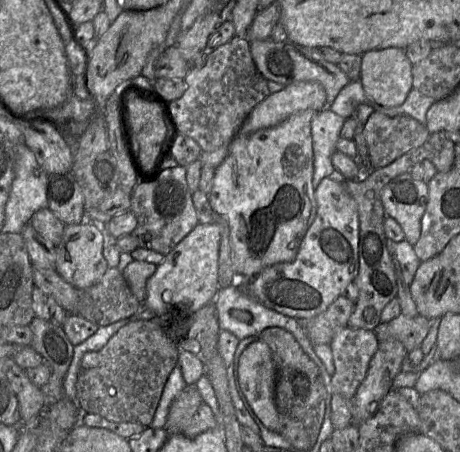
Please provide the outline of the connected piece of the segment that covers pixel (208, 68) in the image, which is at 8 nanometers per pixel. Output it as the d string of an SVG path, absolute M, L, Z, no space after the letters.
M234 36L216 48L202 68L191 68L184 78L187 89L182 97L170 102L170 111L180 134L194 139L203 152L229 144L256 105L271 93L267 79L257 69L247 37Z

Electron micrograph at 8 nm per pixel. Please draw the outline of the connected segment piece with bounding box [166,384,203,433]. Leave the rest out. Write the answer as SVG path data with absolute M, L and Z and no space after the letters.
M188 385L170 406L166 428L171 433L183 433L183 429L196 413L203 399L194 385Z

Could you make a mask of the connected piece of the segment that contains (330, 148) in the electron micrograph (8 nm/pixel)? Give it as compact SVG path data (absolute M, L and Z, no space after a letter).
M328 106L312 118L311 134L314 154L312 182L315 188L326 177L343 179L333 166L332 156L337 151L336 143L340 138L345 120Z

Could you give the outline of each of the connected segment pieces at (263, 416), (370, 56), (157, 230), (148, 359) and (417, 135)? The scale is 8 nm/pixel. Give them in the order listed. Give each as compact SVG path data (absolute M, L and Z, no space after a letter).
M255 340L242 352L238 362L238 379L253 412L263 425L279 433L279 417L275 404L277 371L271 348Z
M401 48L365 52L360 71L365 94L380 106L400 106L413 88L412 67Z
M178 165L164 169L156 180L138 182L132 191L130 210L137 219L137 226L131 234L137 238L139 247L167 255L199 223L186 180L186 167Z
M133 319L121 327L98 352L96 367L82 369L76 382L76 401L82 413L97 414L115 423L136 422L149 427L154 418L167 379L178 364L178 343L150 320Z
M376 110L364 123L363 133L368 146L368 164L373 169L391 164L405 153L422 146L430 136L427 127L410 116L389 117Z

